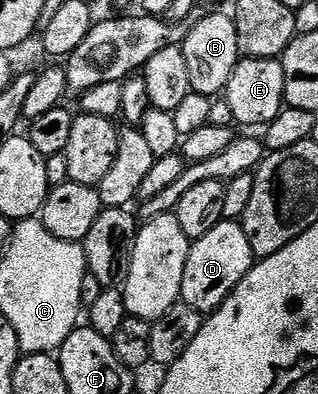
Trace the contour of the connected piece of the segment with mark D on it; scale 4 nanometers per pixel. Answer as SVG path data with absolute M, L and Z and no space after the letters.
M220 221L210 231L206 231L206 235L197 237L191 242L188 258L186 259L186 271L182 275L180 301L196 308L203 315L215 313L217 307L234 291L234 287L238 287L242 278L251 271L253 264L254 258L250 247L250 239L246 239L243 224L240 221Z

